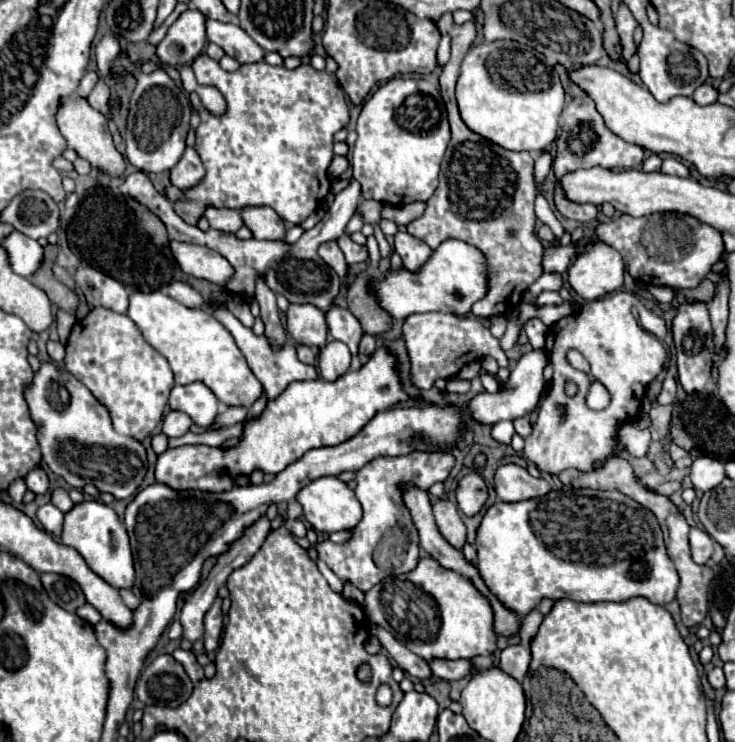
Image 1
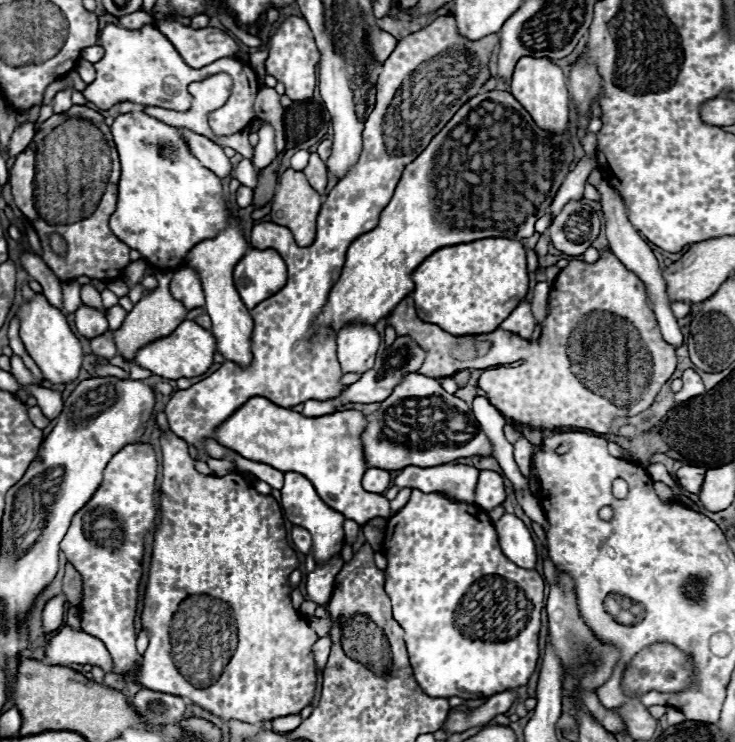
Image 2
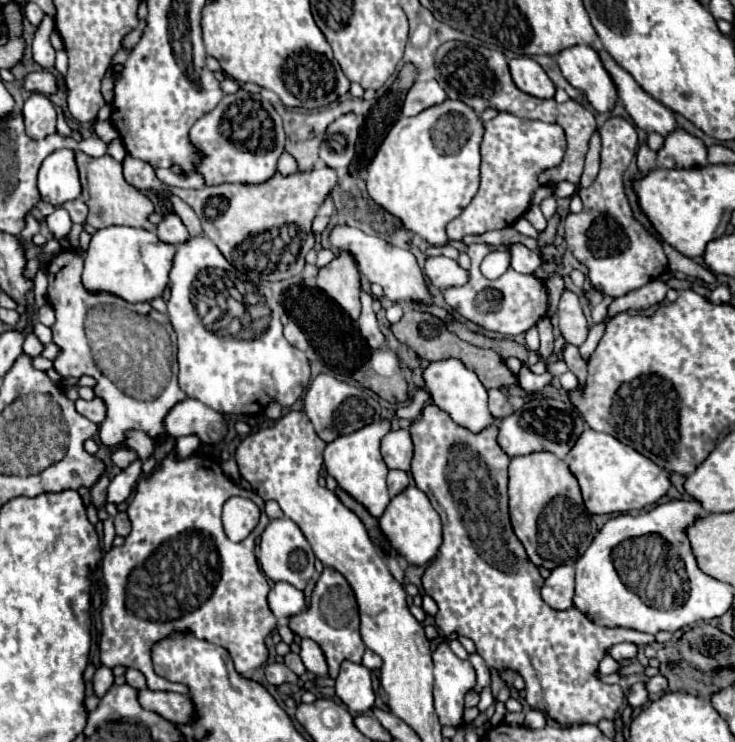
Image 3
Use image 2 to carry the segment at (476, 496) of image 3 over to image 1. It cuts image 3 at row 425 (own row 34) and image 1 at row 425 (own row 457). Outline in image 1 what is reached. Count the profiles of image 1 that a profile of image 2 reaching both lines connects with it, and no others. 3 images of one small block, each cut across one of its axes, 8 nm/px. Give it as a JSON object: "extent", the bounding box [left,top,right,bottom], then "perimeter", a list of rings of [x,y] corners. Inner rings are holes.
{"extent":[170,384,218,428],"perimeter":[[[186,384],[174,386],[170,392],[170,408],[186,412],[194,424],[208,428],[218,414],[218,398],[206,384]]]}

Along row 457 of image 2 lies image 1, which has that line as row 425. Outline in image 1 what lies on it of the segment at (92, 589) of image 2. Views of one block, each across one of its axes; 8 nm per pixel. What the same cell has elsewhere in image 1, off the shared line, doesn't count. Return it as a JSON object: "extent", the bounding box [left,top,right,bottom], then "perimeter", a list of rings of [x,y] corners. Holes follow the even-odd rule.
{"extent":[64,308,174,440],"perimeter":[[[92,308],[86,318],[76,322],[66,344],[64,366],[110,410],[114,430],[136,440],[144,440],[156,428],[174,386],[166,358],[142,338],[126,314],[108,308]]]}

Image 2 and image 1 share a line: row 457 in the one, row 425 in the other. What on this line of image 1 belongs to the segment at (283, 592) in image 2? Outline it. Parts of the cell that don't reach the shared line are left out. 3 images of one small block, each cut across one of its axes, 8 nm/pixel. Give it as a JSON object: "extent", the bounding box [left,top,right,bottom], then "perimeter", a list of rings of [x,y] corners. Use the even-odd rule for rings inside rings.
{"extent":[162,410,192,436],"perimeter":[[[170,410],[166,416],[164,416],[164,424],[162,424],[162,432],[166,436],[182,436],[188,432],[192,420],[186,418],[184,412],[174,412]]]}

